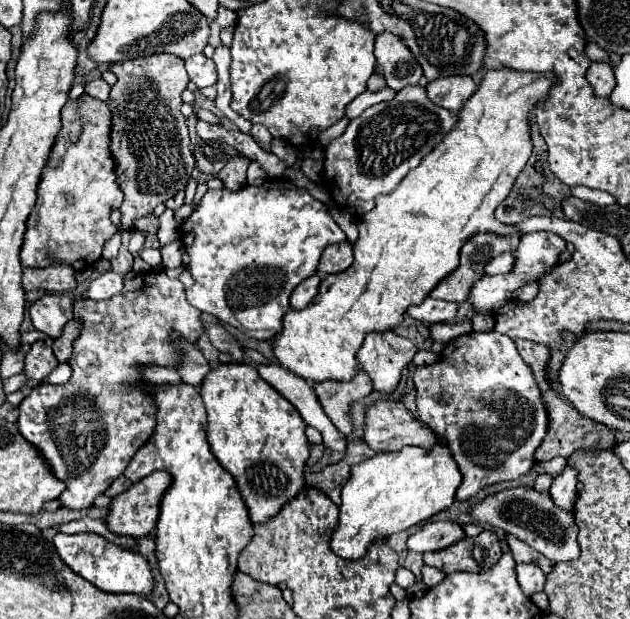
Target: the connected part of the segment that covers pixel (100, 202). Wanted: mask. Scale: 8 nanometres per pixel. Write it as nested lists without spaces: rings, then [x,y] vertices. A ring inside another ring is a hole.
[[[82,94],[78,100],[66,102],[62,110],[62,120],[64,126],[56,136],[56,144],[50,152],[50,160],[38,184],[36,206],[26,222],[26,236],[24,236],[24,246],[20,250],[20,262],[22,266],[36,266],[36,268],[44,268],[54,262],[66,262],[74,270],[86,270],[88,264],[92,266],[102,256],[104,244],[118,232],[118,228],[110,220],[110,208],[120,208],[124,200],[124,194],[116,182],[114,158],[110,154],[112,114],[108,104],[88,94]]]

